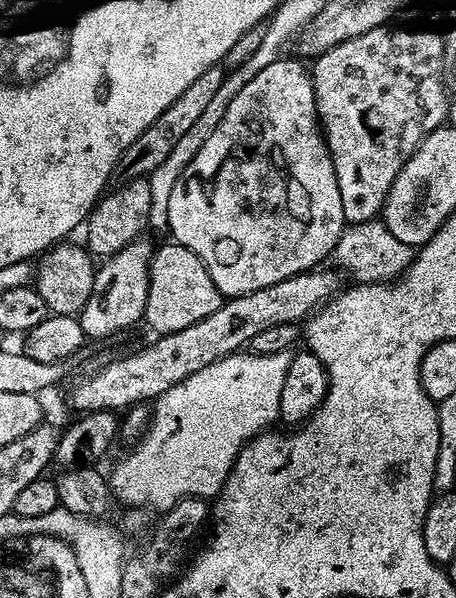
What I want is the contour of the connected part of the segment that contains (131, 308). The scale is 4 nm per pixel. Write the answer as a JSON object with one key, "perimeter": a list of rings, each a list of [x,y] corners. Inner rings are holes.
{"perimeter":[[[137,238],[116,254],[105,258],[97,268],[93,293],[78,314],[87,338],[102,339],[143,320],[146,299],[149,298],[149,267],[154,252],[153,245],[144,240]]]}

